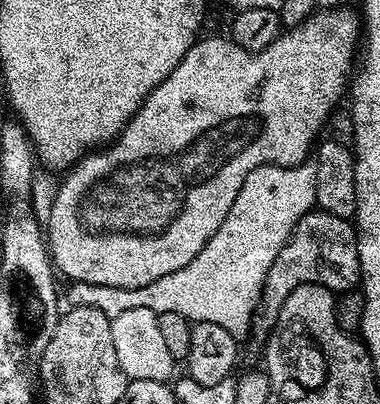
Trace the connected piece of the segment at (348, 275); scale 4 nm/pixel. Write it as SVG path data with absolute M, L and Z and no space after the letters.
M313 207L309 213L302 215L292 238L282 247L282 251L278 251L278 259L274 259L266 275L264 294L260 296L260 308L252 318L251 340L267 342L282 303L286 303L286 295L290 295L294 287L321 285L342 294L355 290L361 281L355 224L349 218L330 215L325 209Z

